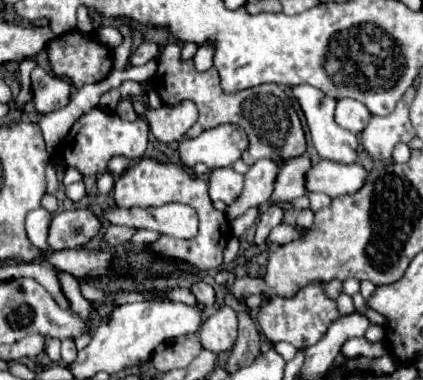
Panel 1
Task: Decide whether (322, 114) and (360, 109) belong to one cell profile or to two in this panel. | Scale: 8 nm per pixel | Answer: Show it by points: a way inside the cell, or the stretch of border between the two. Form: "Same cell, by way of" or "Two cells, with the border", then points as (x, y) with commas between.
Two cells, with the border (337, 101), (335, 111), (333, 111), (333, 117), (335, 118), (336, 124), (360, 136)

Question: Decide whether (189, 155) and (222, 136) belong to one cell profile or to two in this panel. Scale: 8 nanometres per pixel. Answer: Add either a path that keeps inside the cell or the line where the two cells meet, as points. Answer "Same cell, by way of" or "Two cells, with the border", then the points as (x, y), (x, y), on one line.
Same cell, by way of (195, 148)

